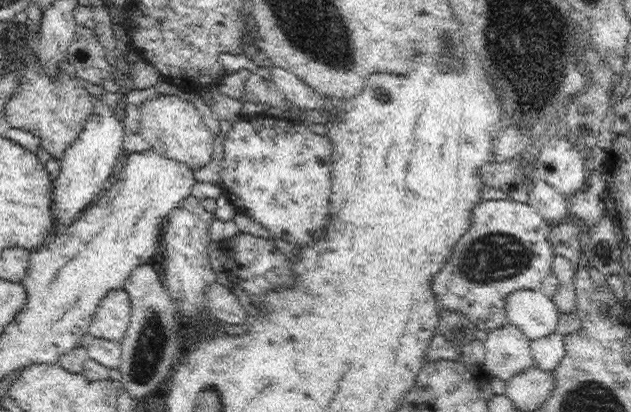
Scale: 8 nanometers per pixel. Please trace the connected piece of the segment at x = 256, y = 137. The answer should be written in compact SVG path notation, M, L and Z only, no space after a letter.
M264 114L241 117L223 140L225 153L220 186L237 214L245 214L262 224L278 240L286 240L296 248L312 246L326 238L333 193L333 142L329 136L314 134L298 121Z

